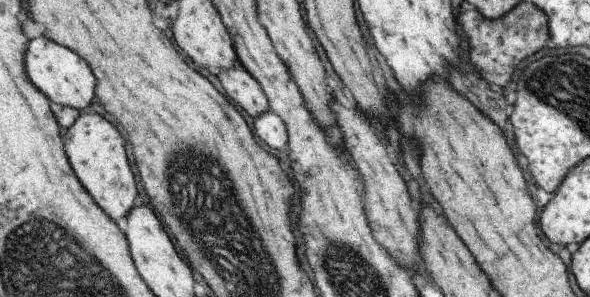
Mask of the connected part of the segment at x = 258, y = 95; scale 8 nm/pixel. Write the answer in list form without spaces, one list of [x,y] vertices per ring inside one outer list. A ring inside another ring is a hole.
[[[240,64],[230,70],[219,70],[217,77],[224,87],[223,94],[252,118],[260,118],[270,111],[267,94],[260,83]]]

